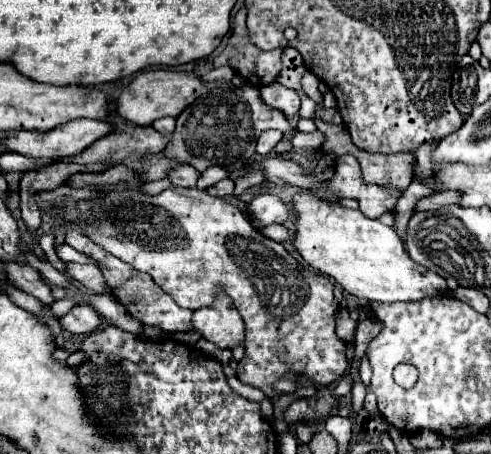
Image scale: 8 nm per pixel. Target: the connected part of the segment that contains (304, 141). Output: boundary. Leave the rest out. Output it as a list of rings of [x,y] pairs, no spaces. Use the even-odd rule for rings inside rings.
[[[315,129],[313,133],[297,133],[295,137],[293,137],[293,147],[295,149],[305,149],[305,151],[317,151],[317,149],[321,149],[321,145],[323,145],[323,141],[325,141],[325,135],[319,131],[319,129]]]

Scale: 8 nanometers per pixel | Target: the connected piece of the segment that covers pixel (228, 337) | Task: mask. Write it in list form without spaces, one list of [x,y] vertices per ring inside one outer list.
[[[223,293],[217,295],[213,307],[193,311],[191,325],[203,335],[203,339],[215,343],[221,349],[231,349],[235,343],[245,343],[245,325],[231,299]]]

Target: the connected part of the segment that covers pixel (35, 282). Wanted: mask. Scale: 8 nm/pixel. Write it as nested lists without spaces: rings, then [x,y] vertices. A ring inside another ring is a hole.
[[[3,263],[7,267],[7,277],[25,293],[37,297],[43,305],[53,305],[55,297],[51,293],[51,287],[47,285],[47,281],[41,277],[41,273],[29,265],[21,265],[19,263]]]

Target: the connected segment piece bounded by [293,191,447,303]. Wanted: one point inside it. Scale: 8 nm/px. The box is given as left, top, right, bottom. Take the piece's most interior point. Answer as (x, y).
(365, 257)

